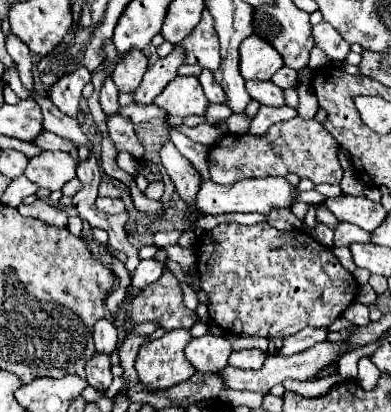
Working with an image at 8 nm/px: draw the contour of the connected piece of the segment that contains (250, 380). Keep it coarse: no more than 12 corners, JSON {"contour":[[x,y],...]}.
{"contour":[[324,342],[294,354],[266,354],[260,370],[226,366],[232,390],[268,394],[288,378],[310,380],[356,348]]}

